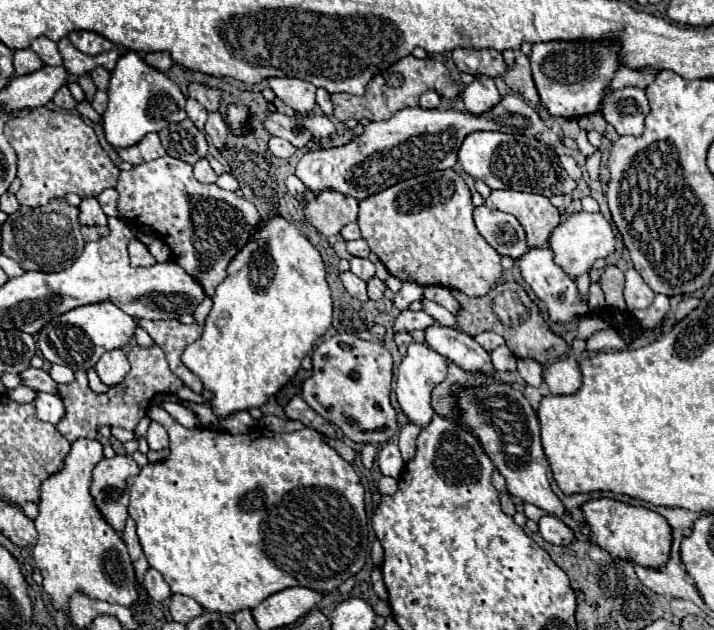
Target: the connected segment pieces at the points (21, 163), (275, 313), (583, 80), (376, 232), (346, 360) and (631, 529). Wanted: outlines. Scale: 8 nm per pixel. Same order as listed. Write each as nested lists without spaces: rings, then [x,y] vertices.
[[[46,107],[32,109],[26,117],[10,119],[4,125],[4,135],[18,155],[18,179],[22,185],[16,197],[20,205],[38,207],[68,193],[76,193],[82,199],[98,197],[100,191],[116,187],[120,169],[100,147],[94,129],[78,115]]]
[[[272,213],[272,221],[270,223],[262,223],[262,229],[252,237],[252,241],[230,261],[228,265],[228,277],[216,287],[216,293],[212,297],[212,311],[208,313],[206,317],[206,323],[204,323],[204,333],[202,337],[192,343],[190,347],[186,347],[184,355],[182,355],[182,363],[194,373],[200,377],[204,389],[212,391],[214,399],[210,399],[210,409],[216,417],[224,419],[236,411],[244,411],[244,409],[252,409],[252,407],[262,407],[272,395],[276,395],[300,369],[300,361],[312,351],[314,343],[326,335],[326,331],[330,329],[330,323],[332,323],[332,297],[330,297],[330,287],[326,283],[326,269],[324,269],[324,263],[322,263],[322,257],[320,253],[316,251],[316,247],[312,247],[308,243],[306,237],[302,237],[298,233],[298,229],[294,225],[290,225],[282,215],[278,213]]]
[[[546,41],[536,43],[530,55],[532,75],[540,93],[542,105],[550,115],[578,119],[596,113],[606,87],[610,85],[616,69],[622,65],[620,45],[616,41]]]
[[[446,169],[446,171],[434,171],[428,175],[406,179],[376,195],[370,195],[360,203],[358,225],[362,231],[362,239],[370,245],[370,251],[376,253],[378,259],[386,265],[390,275],[402,281],[418,283],[422,287],[440,285],[466,293],[468,297],[482,297],[500,279],[502,265],[496,249],[492,249],[484,241],[484,237],[476,233],[472,209],[474,203],[466,181],[456,171]]]
[[[332,335],[324,339],[312,353],[312,375],[302,385],[304,401],[328,419],[332,425],[340,427],[342,433],[356,441],[356,443],[386,443],[398,429],[396,425],[396,411],[390,405],[390,391],[392,391],[392,355],[380,343],[362,341],[356,335]]]
[[[598,497],[586,501],[582,507],[582,515],[590,525],[592,541],[606,549],[612,557],[628,559],[632,563],[658,569],[664,565],[670,557],[672,547],[672,529],[666,523],[666,519],[642,505],[632,505],[608,497]]]

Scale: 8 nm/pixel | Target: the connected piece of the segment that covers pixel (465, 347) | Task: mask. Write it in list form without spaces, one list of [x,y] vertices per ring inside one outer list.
[[[438,323],[428,327],[424,333],[426,333],[426,343],[434,351],[438,351],[442,357],[458,365],[460,369],[468,373],[492,373],[494,371],[490,355],[474,341],[474,337],[458,329],[442,327]]]

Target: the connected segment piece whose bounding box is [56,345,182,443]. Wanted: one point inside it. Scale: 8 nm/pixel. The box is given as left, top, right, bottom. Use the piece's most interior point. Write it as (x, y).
(124, 405)

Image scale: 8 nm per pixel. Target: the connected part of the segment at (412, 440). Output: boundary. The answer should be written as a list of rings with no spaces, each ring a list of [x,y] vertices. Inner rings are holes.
[[[408,423],[406,427],[400,429],[400,437],[398,437],[400,439],[400,453],[402,453],[402,459],[406,463],[416,453],[416,437],[418,437],[418,433],[420,433],[420,427],[418,425],[412,425],[412,423]]]

